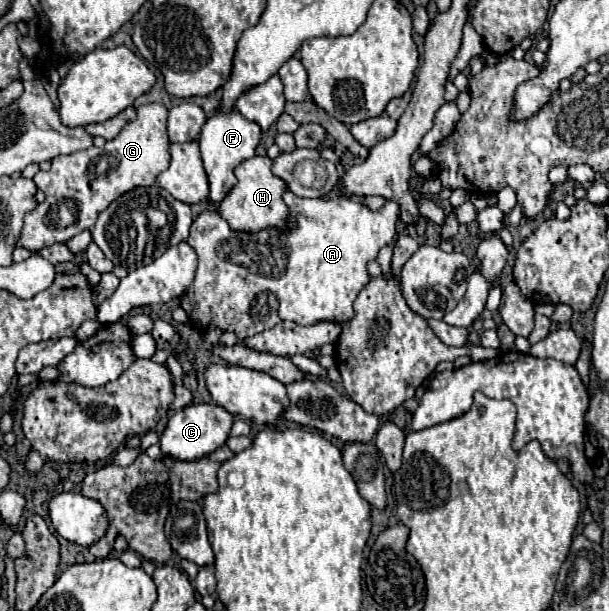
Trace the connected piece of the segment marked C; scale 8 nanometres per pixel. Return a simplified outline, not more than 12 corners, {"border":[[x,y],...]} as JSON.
{"border":[[213,403],[169,417],[165,457],[197,461],[227,441],[233,415]]}

